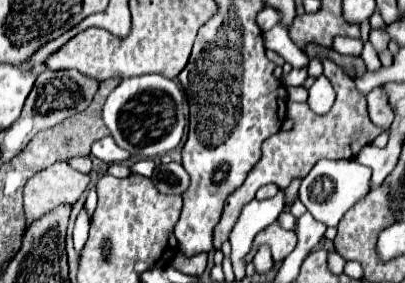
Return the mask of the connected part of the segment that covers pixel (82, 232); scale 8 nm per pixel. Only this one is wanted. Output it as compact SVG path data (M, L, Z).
M83 207L81 213L77 215L77 221L75 221L75 229L73 229L73 241L75 241L75 249L81 253L81 247L83 243L87 241L87 231L89 231L89 215L87 215L87 209Z

